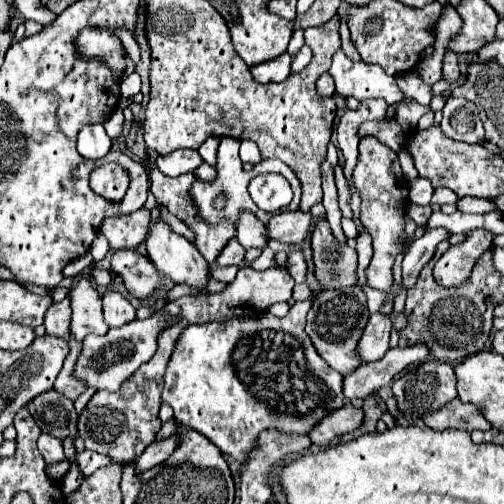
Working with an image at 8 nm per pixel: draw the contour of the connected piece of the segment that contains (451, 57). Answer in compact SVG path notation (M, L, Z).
M447 51L443 57L443 79L447 83L455 83L459 79L459 61L453 51Z

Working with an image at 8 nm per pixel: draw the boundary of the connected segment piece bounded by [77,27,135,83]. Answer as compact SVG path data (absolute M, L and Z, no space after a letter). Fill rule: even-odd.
M87 27L77 37L77 51L85 59L98 59L114 73L117 82L121 82L134 72L134 64L128 61L129 55L121 41L105 29ZM125 70L125 72L123 72Z

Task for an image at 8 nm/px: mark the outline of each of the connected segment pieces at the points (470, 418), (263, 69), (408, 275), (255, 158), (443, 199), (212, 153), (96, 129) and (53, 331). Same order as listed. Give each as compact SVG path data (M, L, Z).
M453 399L441 407L441 411L423 415L421 421L435 429L435 431L445 431L445 429L461 429L461 431L487 431L491 429L491 423L481 415L481 411L469 403L461 403L459 399Z
M283 53L277 59L269 59L265 63L257 63L251 67L251 75L257 83L277 83L285 81L291 73L291 55Z
M429 229L421 239L415 239L403 259L403 285L409 289L417 281L419 271L431 261L435 255L435 249L441 241L449 239L447 229Z
M241 141L241 159L245 163L253 163L253 165L263 161L263 157L259 153L259 147L253 141Z
M445 187L434 189L433 199L431 199L433 205L443 205L443 203L451 203L451 205L455 205L455 201L457 201L457 195L455 195L451 189Z
M209 137L201 147L199 147L199 155L203 157L203 161L207 165L217 165L217 147L219 147L219 137Z
M87 125L77 135L77 151L87 159L101 159L109 153L111 139L103 125Z
M63 299L61 303L53 303L47 313L45 313L45 329L47 335L55 335L55 337L67 337L69 335L69 315L71 315L71 307L69 307L69 299Z

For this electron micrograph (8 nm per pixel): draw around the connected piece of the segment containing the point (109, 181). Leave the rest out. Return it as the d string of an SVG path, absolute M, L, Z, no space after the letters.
M105 163L103 167L97 167L91 173L91 189L97 195L107 197L115 203L121 203L121 199L127 193L127 187L129 187L129 173L117 163Z

